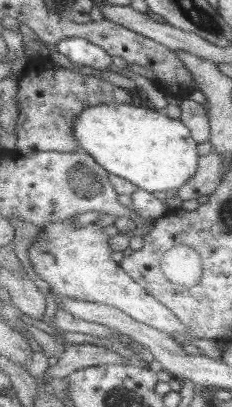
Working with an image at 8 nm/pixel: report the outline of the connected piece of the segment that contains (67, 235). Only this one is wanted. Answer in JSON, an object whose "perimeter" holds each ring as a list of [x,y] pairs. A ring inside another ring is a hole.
{"perimeter":[[[66,219],[57,223],[43,226],[29,250],[31,262],[35,272],[50,284],[50,288],[63,298],[68,297],[76,301],[103,303],[124,310],[126,314],[139,322],[148,324],[158,330],[170,333],[182,340],[189,338],[190,331],[186,324],[182,323],[177,313],[169,306],[163,304],[157,296],[150,294],[123,266],[121,262],[114,260],[114,248],[112,248],[112,236],[106,232],[106,227],[98,223],[90,223],[83,227],[74,225],[74,219]]]}

